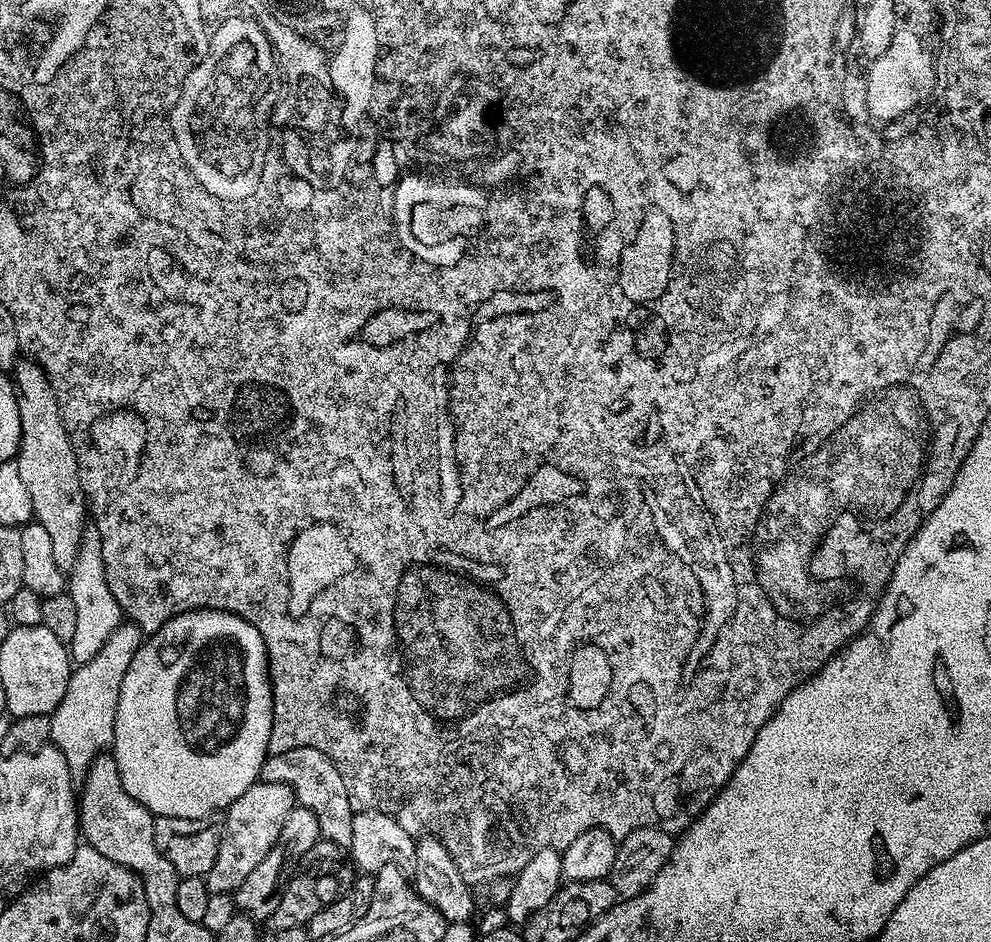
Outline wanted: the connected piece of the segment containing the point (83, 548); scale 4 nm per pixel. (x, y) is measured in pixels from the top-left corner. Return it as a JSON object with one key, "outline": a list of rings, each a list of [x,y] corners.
{"outline":[[[88,526],[83,529],[78,558],[70,570],[66,591],[74,598],[74,610],[78,610],[78,627],[75,628],[74,638],[70,641],[70,656],[77,665],[82,665],[90,658],[94,658],[98,650],[102,650],[106,638],[110,638],[110,634],[122,622],[120,603],[114,598],[108,585],[100,535],[95,527]]]}

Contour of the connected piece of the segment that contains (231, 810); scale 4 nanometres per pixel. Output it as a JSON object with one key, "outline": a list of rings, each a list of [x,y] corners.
{"outline":[[[257,782],[246,789],[223,813],[220,849],[214,866],[210,866],[206,877],[209,893],[233,893],[250,878],[250,873],[270,854],[270,850],[280,840],[288,816],[294,807],[292,789],[284,784]]]}

